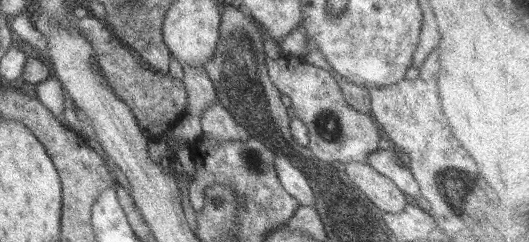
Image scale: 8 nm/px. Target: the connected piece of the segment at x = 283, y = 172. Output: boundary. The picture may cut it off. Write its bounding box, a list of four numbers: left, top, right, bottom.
[274,155,315,207]

